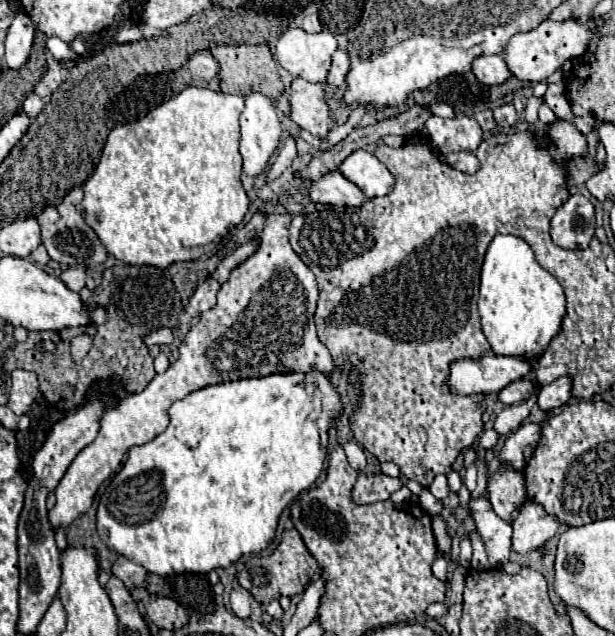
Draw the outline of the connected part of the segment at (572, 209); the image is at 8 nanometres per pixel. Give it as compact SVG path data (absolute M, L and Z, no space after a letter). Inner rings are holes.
M571 195L551 219L551 239L563 249L585 249L595 235L595 209L583 195Z

